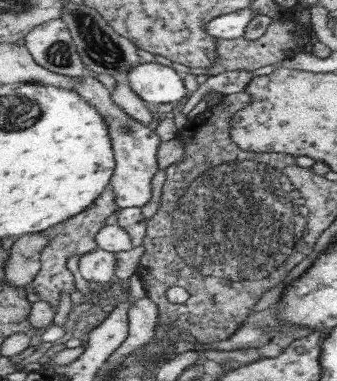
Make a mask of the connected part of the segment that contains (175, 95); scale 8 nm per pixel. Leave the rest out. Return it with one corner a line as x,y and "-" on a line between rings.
155,61
142,63
133,68
128,76
133,89
148,102
175,104
184,96
188,96
184,75
174,66
165,66

